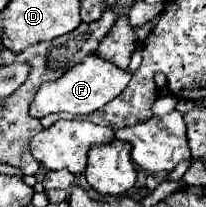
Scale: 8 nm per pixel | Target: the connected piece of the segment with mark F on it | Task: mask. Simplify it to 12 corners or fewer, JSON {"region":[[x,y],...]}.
{"region":[[97,53],[39,87],[31,115],[89,115],[131,79]]}

